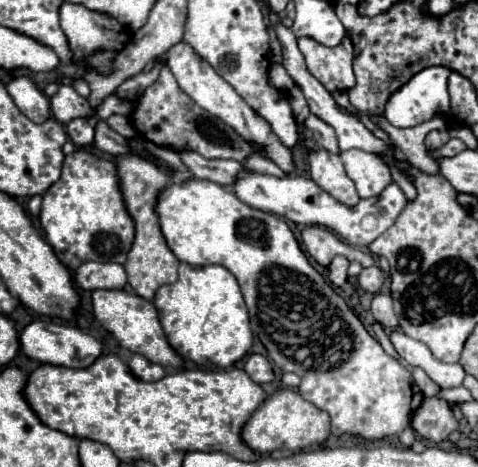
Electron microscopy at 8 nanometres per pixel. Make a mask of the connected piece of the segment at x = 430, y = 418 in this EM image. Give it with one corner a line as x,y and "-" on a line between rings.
424,398
420,408
412,418
412,428
426,440
442,442
448,438
452,430
456,430
458,422
452,416
452,408
446,400

